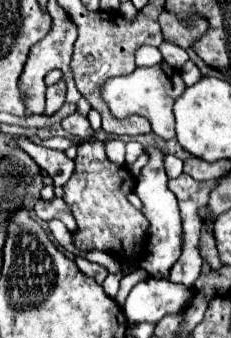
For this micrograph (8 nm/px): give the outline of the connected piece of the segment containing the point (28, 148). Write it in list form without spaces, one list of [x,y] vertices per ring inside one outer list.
[[[16,135],[16,142],[41,168],[45,168],[45,172],[53,178],[55,186],[65,186],[67,180],[73,176],[75,170],[75,162],[71,158],[65,156],[65,152],[61,150],[51,150],[51,148],[43,148],[33,144],[24,136]]]

